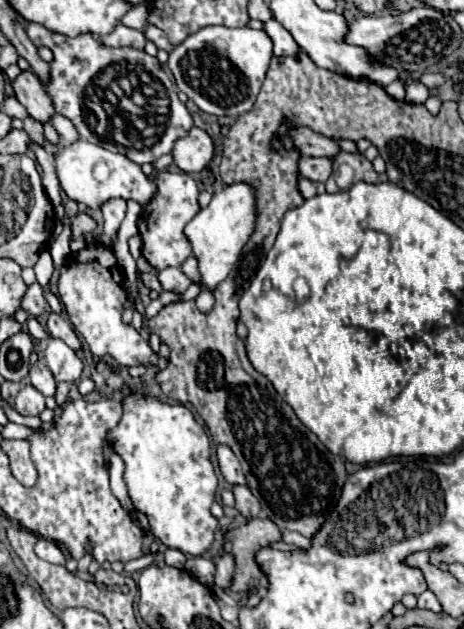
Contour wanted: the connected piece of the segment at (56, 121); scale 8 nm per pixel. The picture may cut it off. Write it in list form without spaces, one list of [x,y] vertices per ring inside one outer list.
[[[56,114],[56,116],[50,118],[50,124],[54,126],[54,130],[56,130],[58,136],[60,136],[58,146],[66,146],[66,144],[72,144],[74,140],[78,140],[78,132],[76,132],[76,128],[72,126],[72,122],[70,122],[68,118]]]

